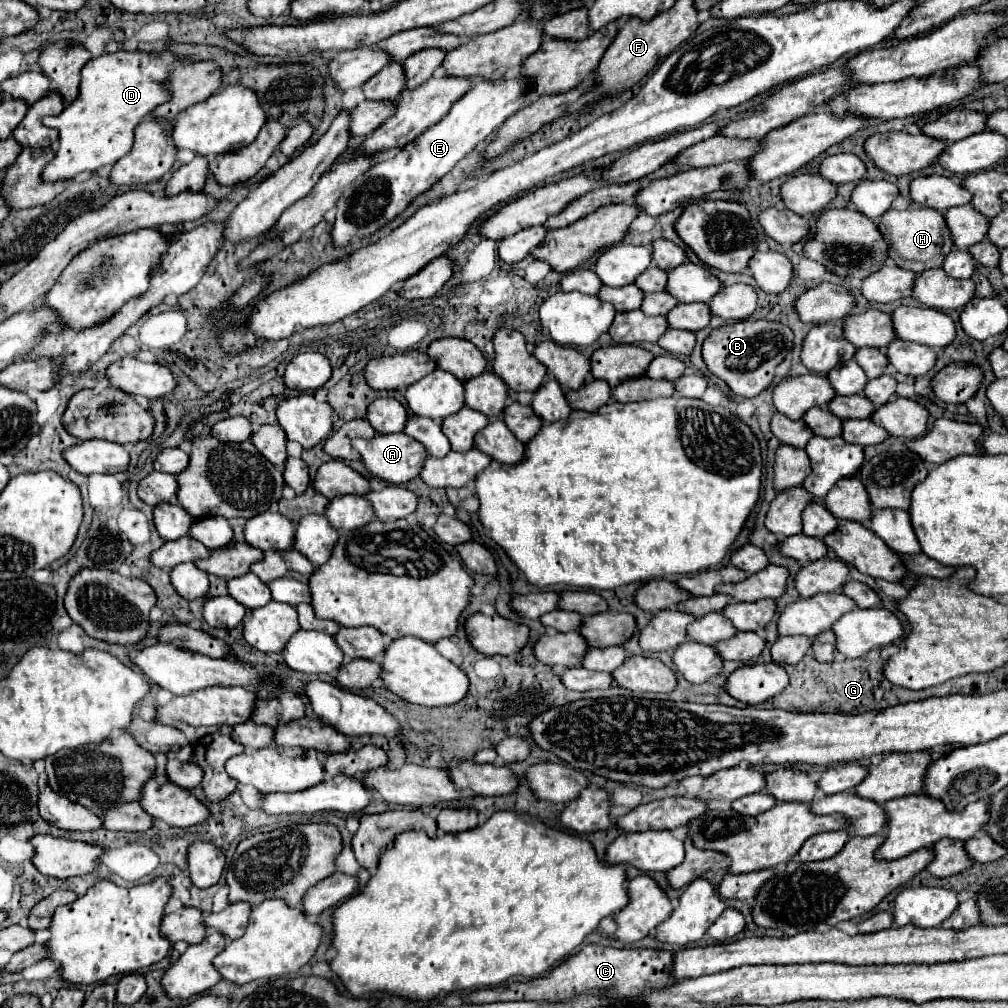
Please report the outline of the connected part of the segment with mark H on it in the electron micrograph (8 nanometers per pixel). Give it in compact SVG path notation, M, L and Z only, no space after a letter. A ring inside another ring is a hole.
M890 208L888 212L882 214L882 218L878 222L878 230L884 234L884 240L888 242L888 252L898 256L898 258L894 258L896 264L900 264L900 262L920 264L914 268L916 274L926 270L924 264L928 260L930 260L930 268L940 268L952 248L952 236L950 236L950 230L944 222L944 216L936 210L930 210L930 208L908 208L908 210Z

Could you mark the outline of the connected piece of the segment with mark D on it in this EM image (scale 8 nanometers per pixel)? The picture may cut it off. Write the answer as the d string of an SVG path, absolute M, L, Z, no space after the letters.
M118 50L92 58L82 68L82 82L78 98L68 104L62 114L48 116L46 126L58 128L60 140L54 160L44 168L42 178L48 182L72 180L80 172L98 170L100 166L114 164L132 150L134 128L144 116L152 114L156 106L168 102L168 74L178 66L178 56L170 50L158 54L142 50Z

